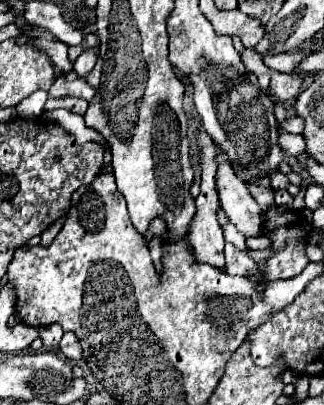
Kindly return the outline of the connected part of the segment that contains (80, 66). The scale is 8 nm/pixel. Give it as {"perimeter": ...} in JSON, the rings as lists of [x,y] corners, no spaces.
{"perimeter":[[[87,48],[87,50],[89,50],[89,52],[83,52],[83,54],[75,60],[75,72],[77,72],[79,76],[89,74],[89,72],[93,70],[95,62],[97,62],[97,54],[91,52],[91,48]]]}

